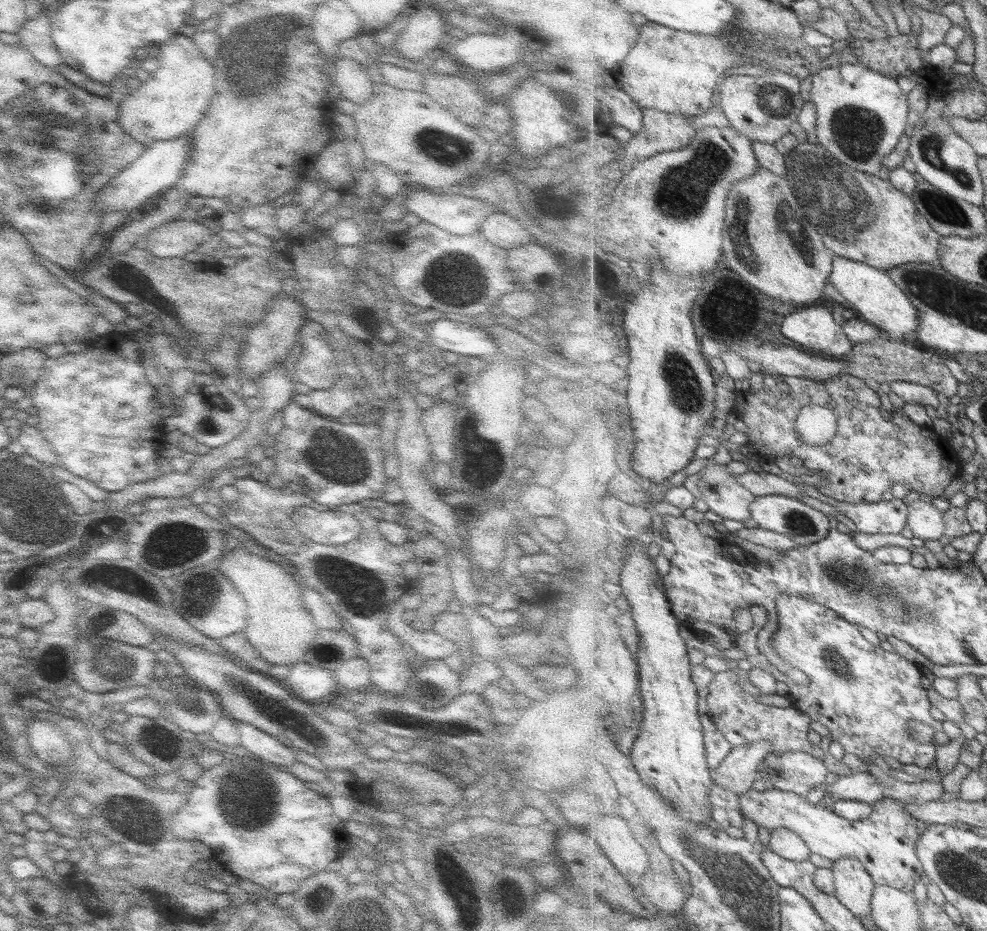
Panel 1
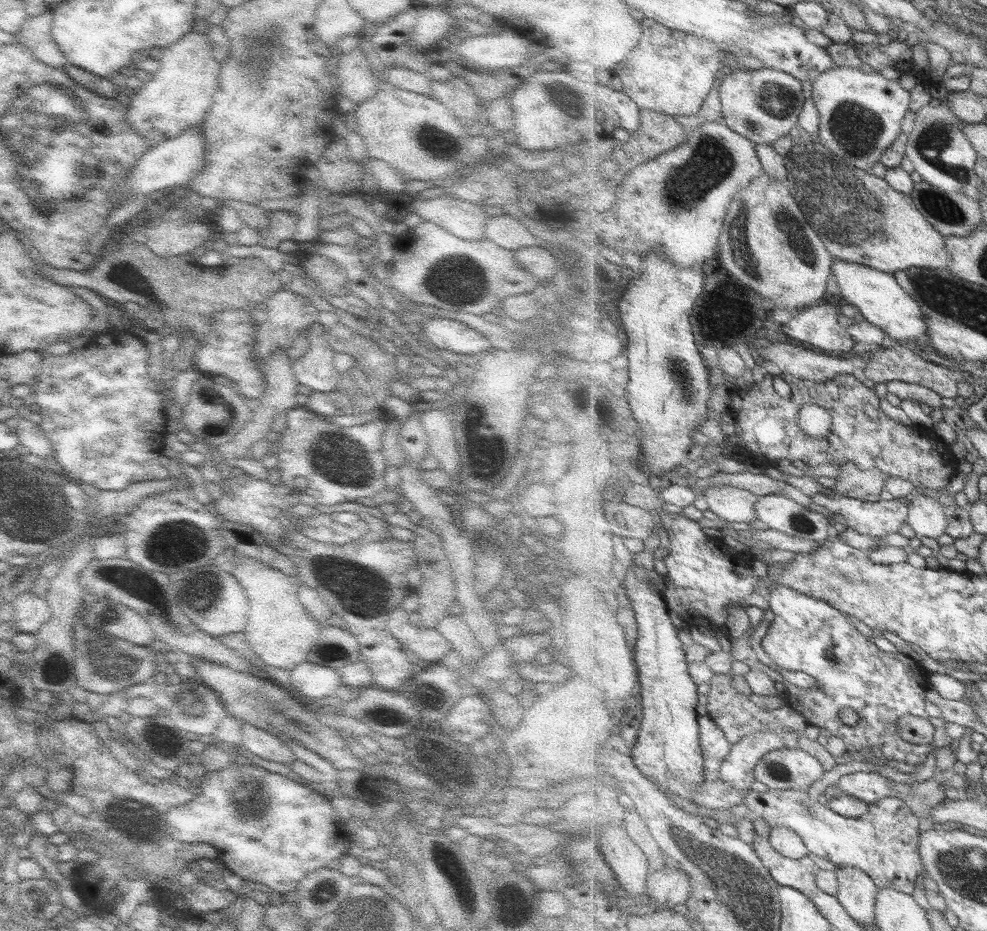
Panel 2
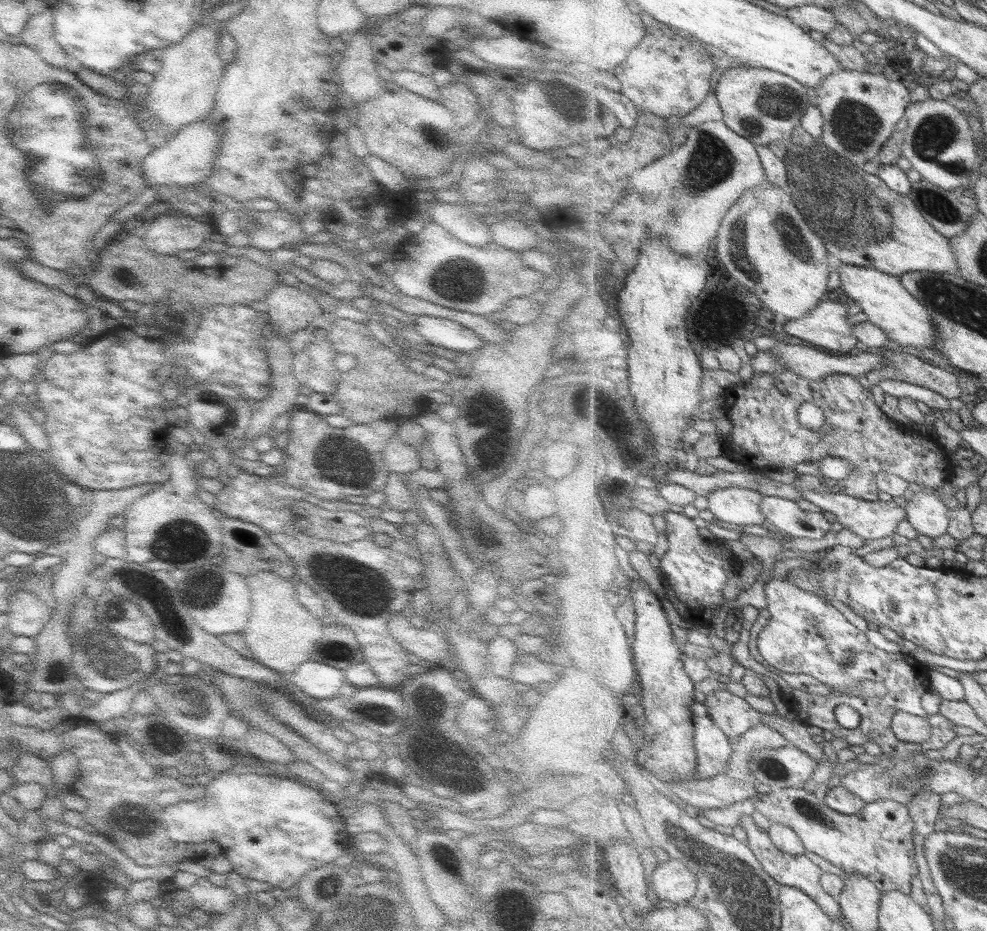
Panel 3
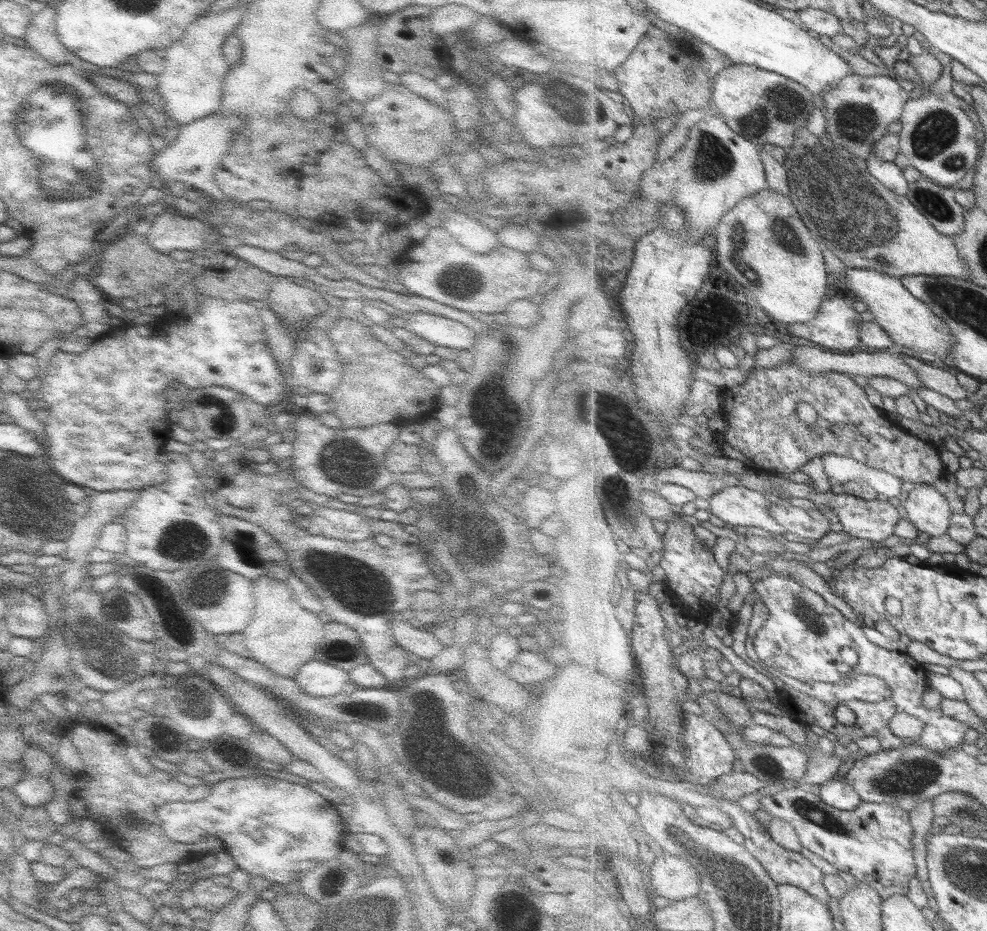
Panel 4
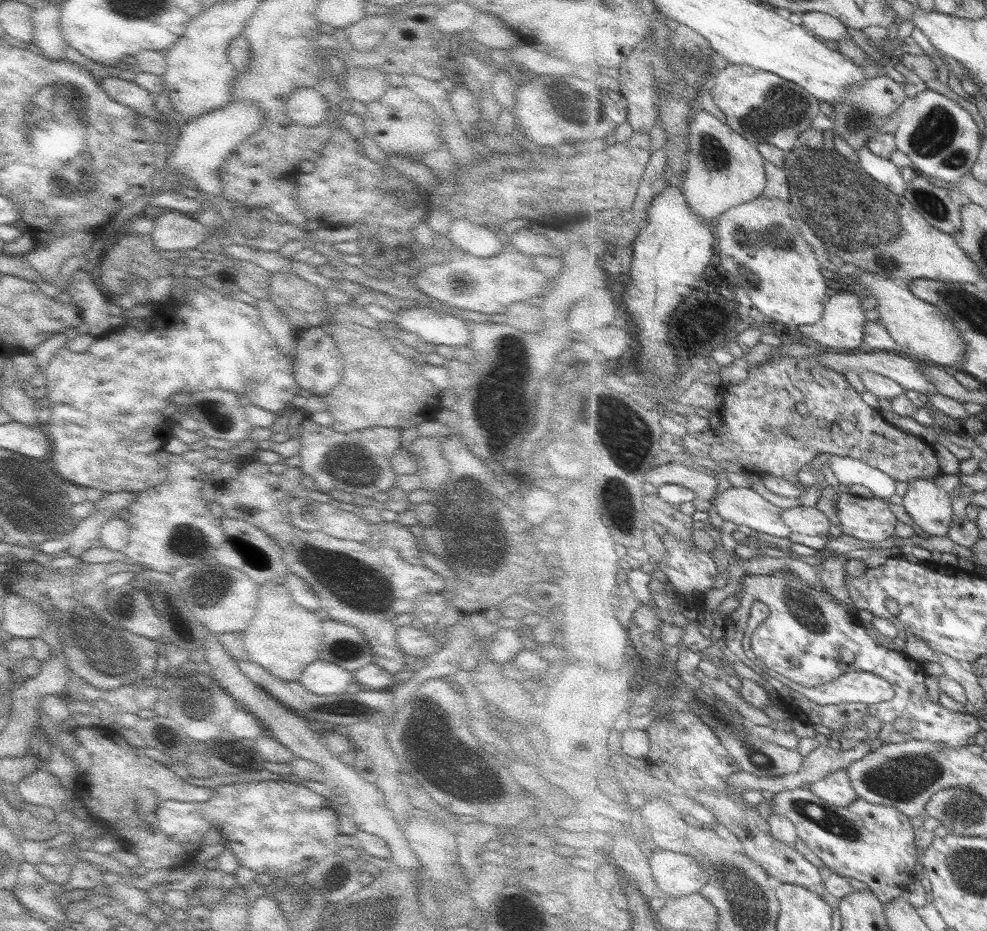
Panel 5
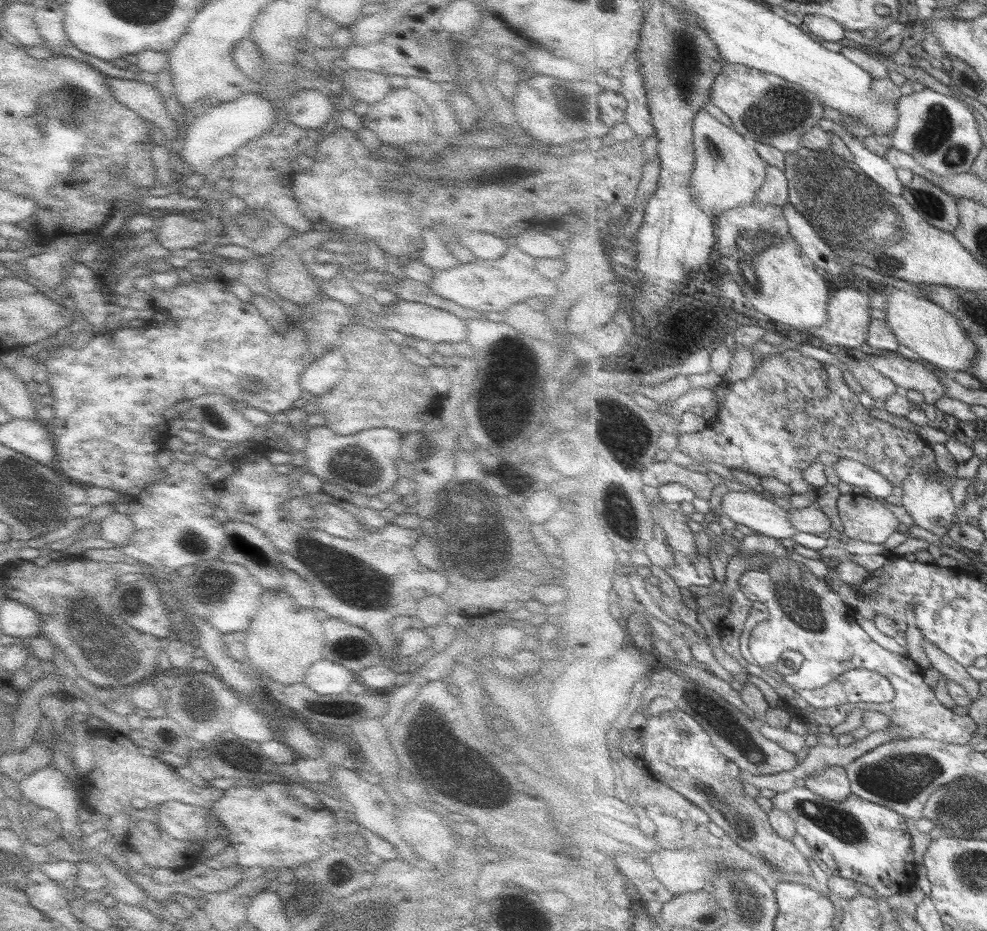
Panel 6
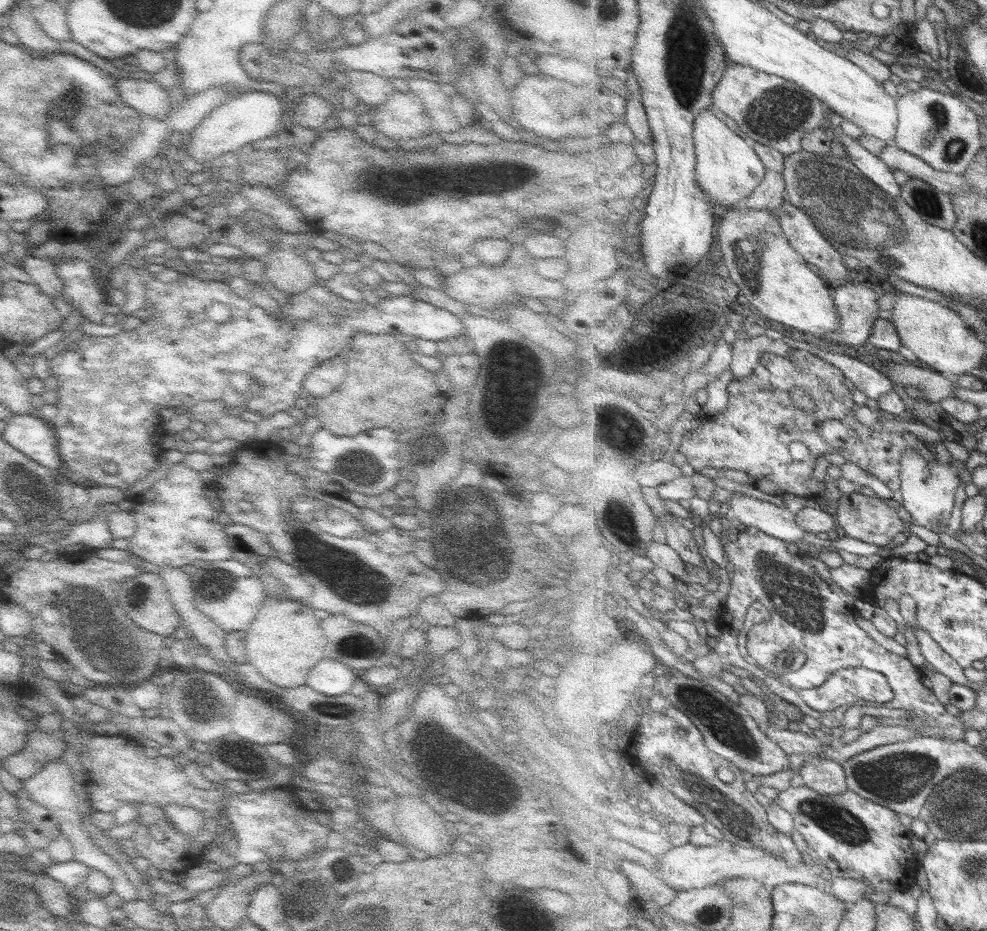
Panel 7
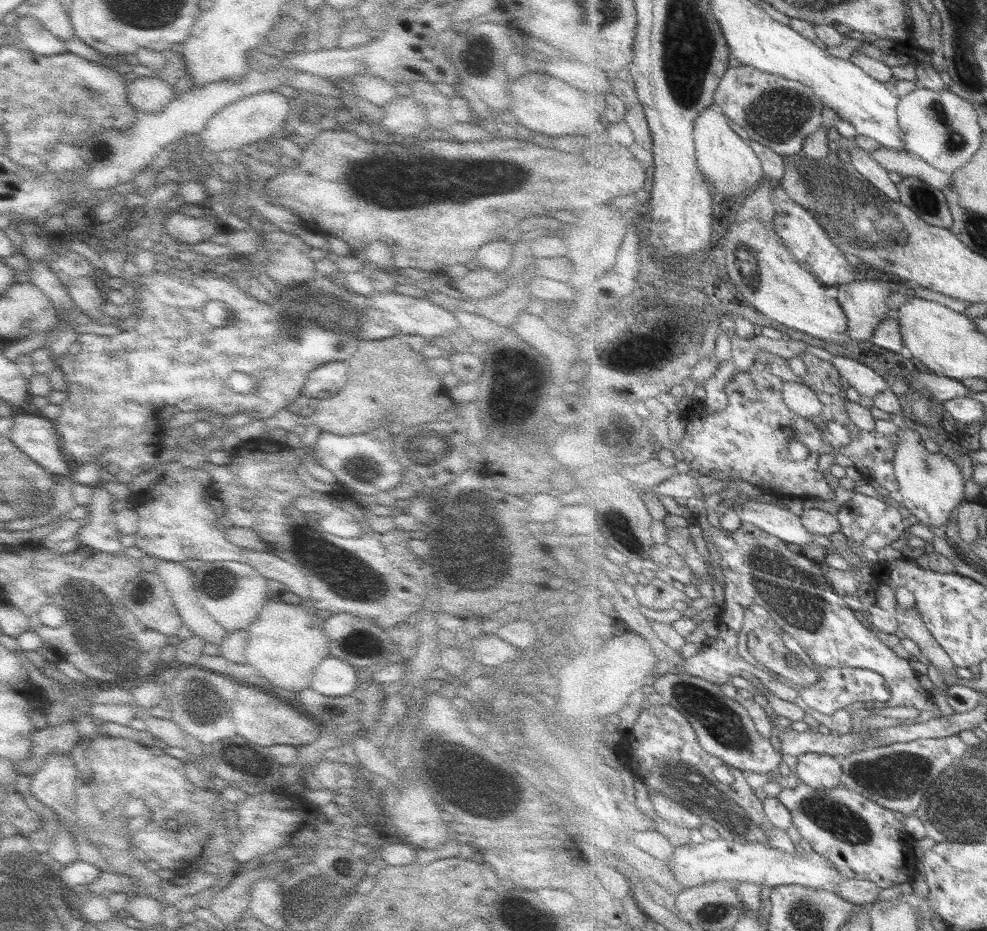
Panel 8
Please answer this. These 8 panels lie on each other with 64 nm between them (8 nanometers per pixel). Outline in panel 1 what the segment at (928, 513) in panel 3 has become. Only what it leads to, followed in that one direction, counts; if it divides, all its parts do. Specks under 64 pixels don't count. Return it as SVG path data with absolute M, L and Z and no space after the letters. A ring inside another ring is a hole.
M921 497L910 502L908 526L912 534L921 540L939 540L944 535L944 513L935 508L934 500Z

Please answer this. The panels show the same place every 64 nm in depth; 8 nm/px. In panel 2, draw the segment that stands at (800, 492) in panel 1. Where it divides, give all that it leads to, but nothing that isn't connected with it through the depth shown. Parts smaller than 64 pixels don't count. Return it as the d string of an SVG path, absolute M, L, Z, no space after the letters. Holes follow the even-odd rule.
M717 472L717 475L701 478L697 480L689 480L689 475L683 475L680 479L681 484L695 483L695 486L705 492L706 488L711 485L720 485L725 483L734 487L741 487L741 490L748 490L759 497L767 495L777 495L781 492L783 486L787 486L785 481L771 478L767 474L753 474L753 472L740 472L739 474L727 474L725 472Z

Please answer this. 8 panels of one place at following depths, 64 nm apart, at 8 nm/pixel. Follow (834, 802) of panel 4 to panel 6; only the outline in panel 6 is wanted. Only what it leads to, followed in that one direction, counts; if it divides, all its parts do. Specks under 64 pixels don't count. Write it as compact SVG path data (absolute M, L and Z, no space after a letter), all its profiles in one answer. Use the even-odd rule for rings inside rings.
M829 767L806 778L804 786L821 795L826 801L843 802L852 795L851 781L845 767Z

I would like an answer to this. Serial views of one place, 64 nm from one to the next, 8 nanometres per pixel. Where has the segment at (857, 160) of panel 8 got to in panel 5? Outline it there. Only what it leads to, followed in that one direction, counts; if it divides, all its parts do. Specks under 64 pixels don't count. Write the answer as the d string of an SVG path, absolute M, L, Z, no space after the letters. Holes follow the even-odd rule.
M868 147L857 151L857 156L858 161L861 162L861 168L877 183L887 187L895 195L905 195L908 184L905 184L900 168L893 164L890 159L876 156Z

